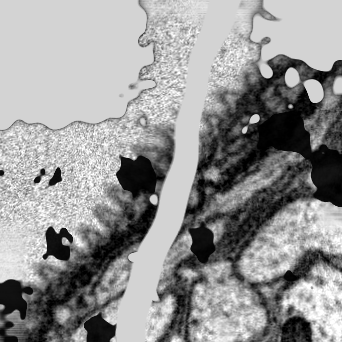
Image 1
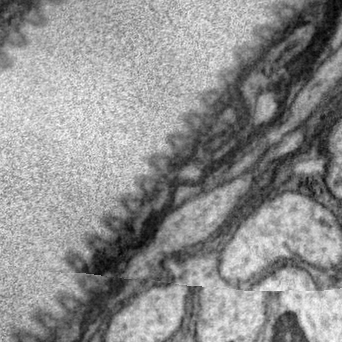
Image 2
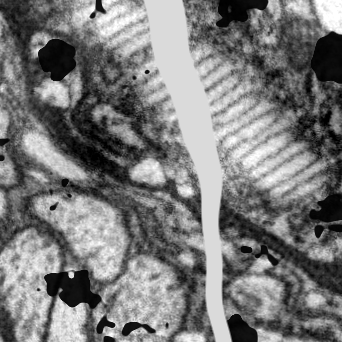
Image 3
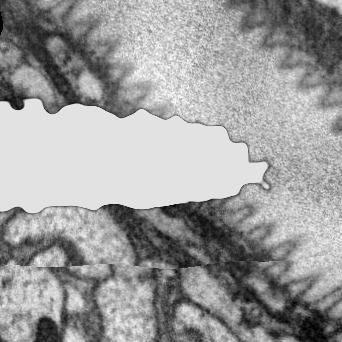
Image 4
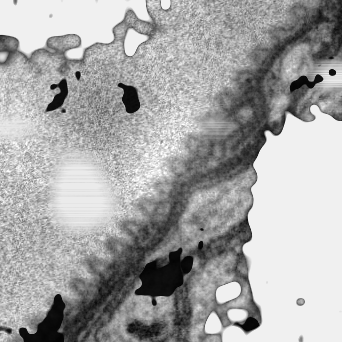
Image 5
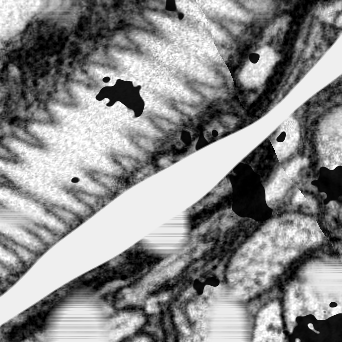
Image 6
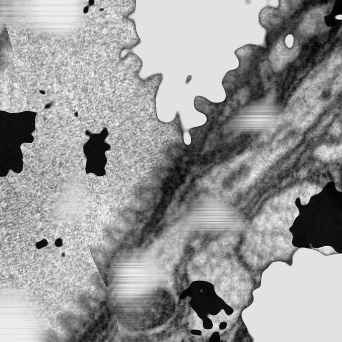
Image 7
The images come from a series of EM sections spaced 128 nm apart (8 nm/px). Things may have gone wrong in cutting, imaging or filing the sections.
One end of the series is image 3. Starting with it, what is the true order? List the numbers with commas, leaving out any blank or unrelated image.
3, 6, 4, 1, 2, 5, 7

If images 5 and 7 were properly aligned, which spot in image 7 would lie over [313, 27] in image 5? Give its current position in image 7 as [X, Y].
[309, 14]

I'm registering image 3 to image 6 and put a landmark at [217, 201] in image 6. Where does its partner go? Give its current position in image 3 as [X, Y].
[129, 176]

